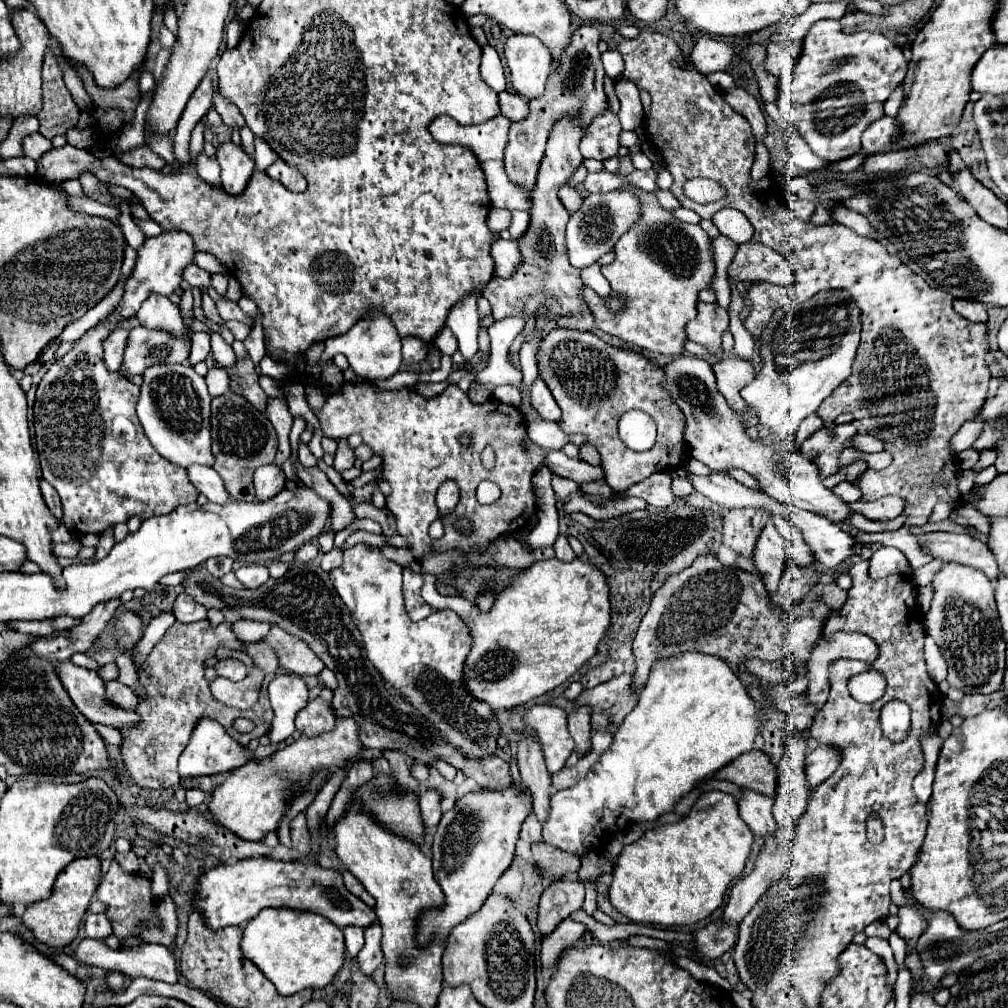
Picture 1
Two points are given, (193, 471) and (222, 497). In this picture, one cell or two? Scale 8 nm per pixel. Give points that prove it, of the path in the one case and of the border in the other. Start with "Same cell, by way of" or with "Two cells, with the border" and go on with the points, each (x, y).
Same cell, by way of (205, 486)

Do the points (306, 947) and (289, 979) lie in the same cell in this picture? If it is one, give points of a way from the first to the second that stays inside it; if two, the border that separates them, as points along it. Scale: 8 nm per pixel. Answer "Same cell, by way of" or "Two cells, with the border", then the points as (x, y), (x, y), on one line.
Same cell, by way of (291, 959)

